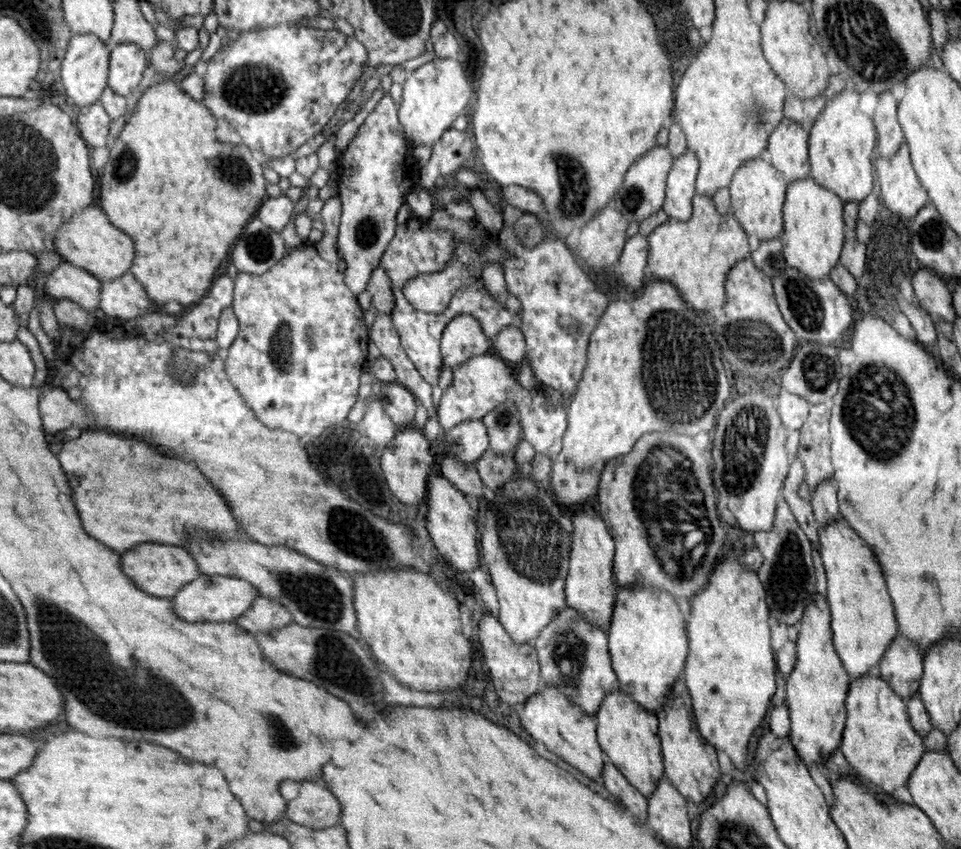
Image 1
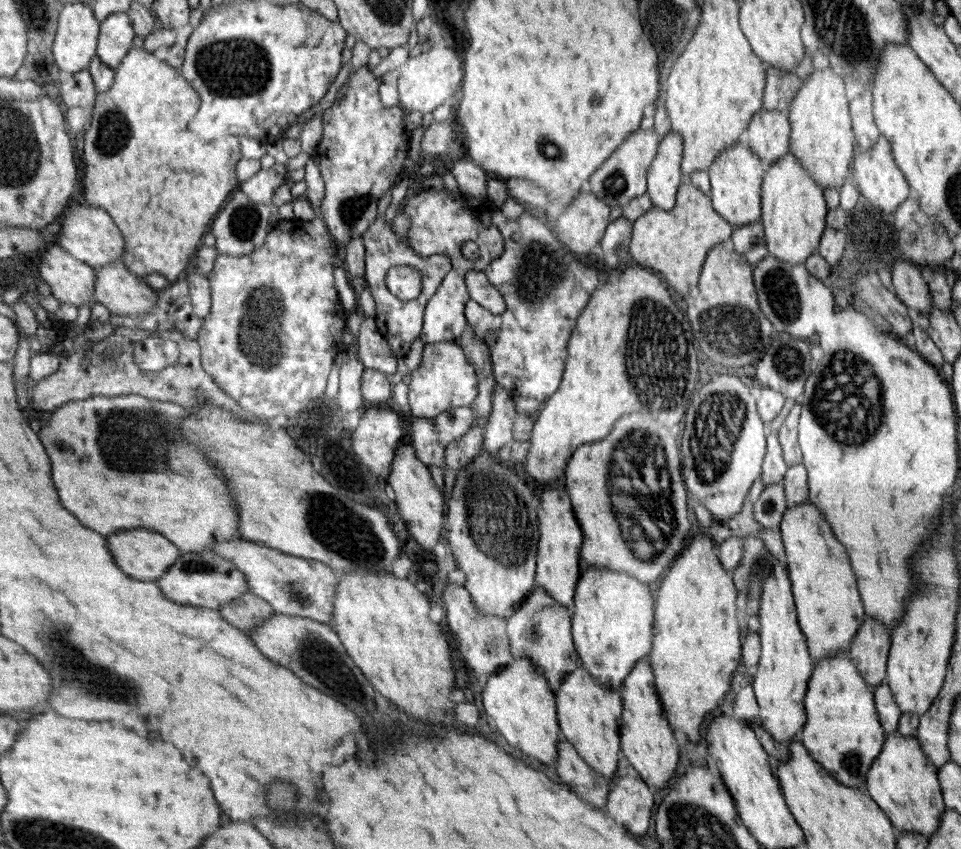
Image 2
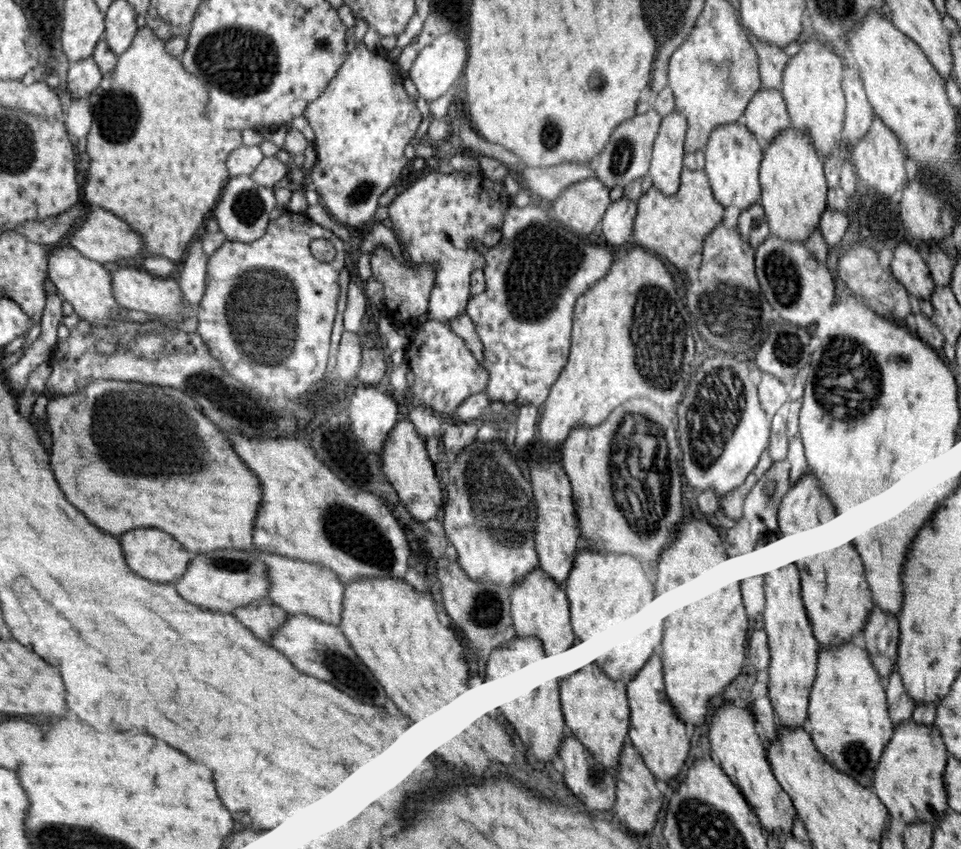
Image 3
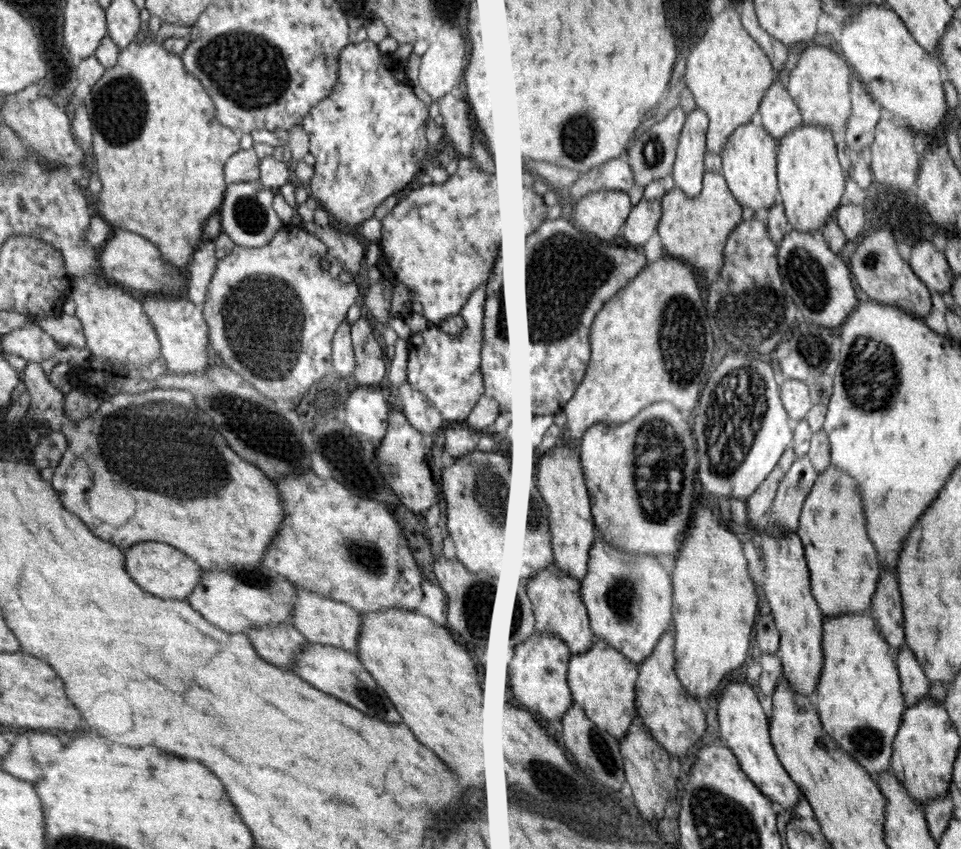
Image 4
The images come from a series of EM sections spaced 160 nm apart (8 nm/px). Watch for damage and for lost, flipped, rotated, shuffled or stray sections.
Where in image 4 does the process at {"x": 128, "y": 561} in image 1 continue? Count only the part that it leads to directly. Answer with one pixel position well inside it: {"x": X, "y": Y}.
{"x": 163, "y": 570}

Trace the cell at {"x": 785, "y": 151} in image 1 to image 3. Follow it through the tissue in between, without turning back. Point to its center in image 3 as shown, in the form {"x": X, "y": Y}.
{"x": 767, "y": 115}

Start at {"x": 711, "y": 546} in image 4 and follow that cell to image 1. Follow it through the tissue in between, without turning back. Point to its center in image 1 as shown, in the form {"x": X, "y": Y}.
{"x": 731, "y": 672}

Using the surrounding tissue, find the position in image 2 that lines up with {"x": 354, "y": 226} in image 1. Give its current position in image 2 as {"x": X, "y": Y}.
{"x": 329, "y": 210}

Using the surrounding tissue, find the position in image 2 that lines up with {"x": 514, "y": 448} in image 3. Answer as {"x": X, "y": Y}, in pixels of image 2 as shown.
{"x": 520, "y": 457}

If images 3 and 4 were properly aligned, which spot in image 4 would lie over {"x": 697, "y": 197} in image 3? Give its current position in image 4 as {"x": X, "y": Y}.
{"x": 712, "y": 207}

